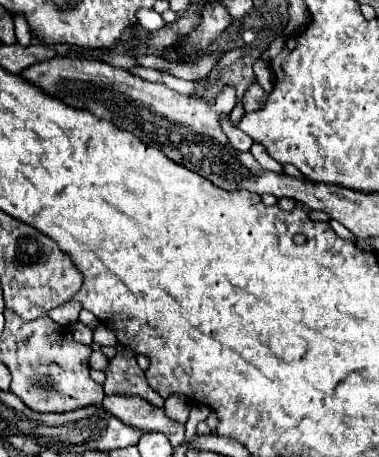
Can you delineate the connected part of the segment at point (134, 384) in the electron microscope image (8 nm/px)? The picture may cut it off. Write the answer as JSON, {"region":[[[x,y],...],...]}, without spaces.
{"region":[[[117,345],[117,353],[109,361],[109,365],[105,369],[105,375],[107,375],[107,379],[103,383],[103,389],[105,389],[107,395],[109,393],[139,395],[139,397],[147,399],[151,405],[163,407],[163,397],[157,395],[149,387],[141,367],[135,361],[135,351],[133,349]]]}

